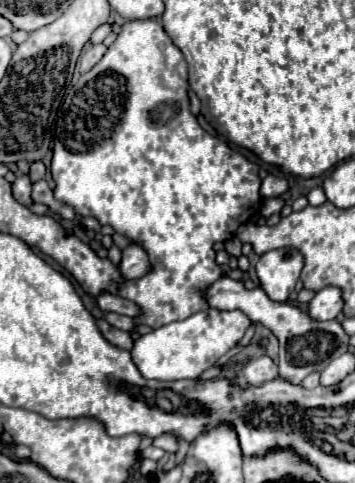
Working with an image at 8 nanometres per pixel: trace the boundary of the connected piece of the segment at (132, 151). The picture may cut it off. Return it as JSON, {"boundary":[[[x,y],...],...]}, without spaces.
{"boundary":[[[146,18],[146,20],[130,20],[124,22],[120,26],[120,32],[116,34],[116,40],[108,46],[106,54],[102,56],[102,60],[88,72],[82,74],[78,84],[72,86],[72,90],[66,94],[66,102],[62,106],[62,124],[60,124],[60,134],[54,134],[54,148],[52,148],[52,178],[56,182],[54,188],[54,198],[66,206],[72,206],[76,214],[80,216],[94,216],[101,225],[110,225],[118,234],[126,234],[130,240],[134,240],[136,244],[140,244],[148,256],[150,262],[154,266],[154,272],[138,278],[138,280],[128,280],[126,284],[122,284],[118,296],[136,302],[142,308],[142,316],[134,318],[134,322],[138,324],[146,324],[150,328],[160,328],[164,324],[170,324],[174,320],[184,320],[200,310],[206,310],[206,298],[204,298],[204,290],[206,286],[210,286],[214,280],[218,280],[222,276],[220,266],[214,262],[214,242],[218,240],[230,240],[234,238],[238,226],[242,224],[242,218],[246,214],[246,222],[252,218],[252,214],[256,216],[260,206],[262,206],[262,196],[260,196],[260,186],[262,180],[258,176],[260,166],[256,162],[250,162],[244,154],[232,150],[226,142],[210,136],[206,130],[202,130],[202,126],[198,124],[198,120],[192,116],[190,112],[190,100],[188,100],[188,78],[186,78],[186,60],[180,52],[180,48],[170,40],[170,36],[164,32],[162,24],[154,18]]]}

